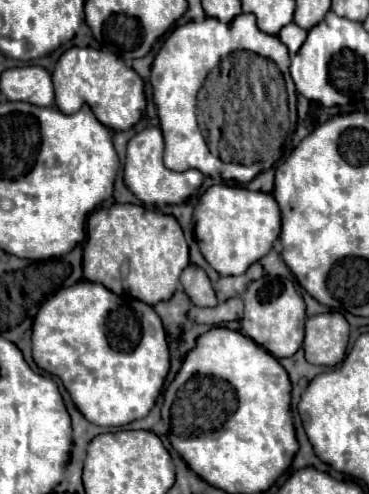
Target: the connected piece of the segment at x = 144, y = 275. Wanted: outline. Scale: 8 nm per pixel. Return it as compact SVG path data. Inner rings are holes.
M113 204L109 208L95 210L87 220L87 242L83 254L83 276L85 280L99 282L111 292L127 292L147 304L157 304L169 300L179 286L179 274L189 266L189 246L185 242L183 230L175 216L163 214L159 210L147 210L139 204Z

